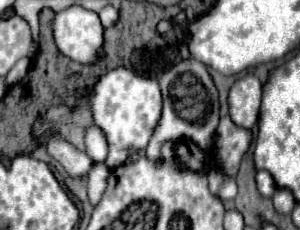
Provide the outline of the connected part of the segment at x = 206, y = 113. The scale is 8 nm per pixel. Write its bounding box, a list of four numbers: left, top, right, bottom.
[146,59,220,161]

